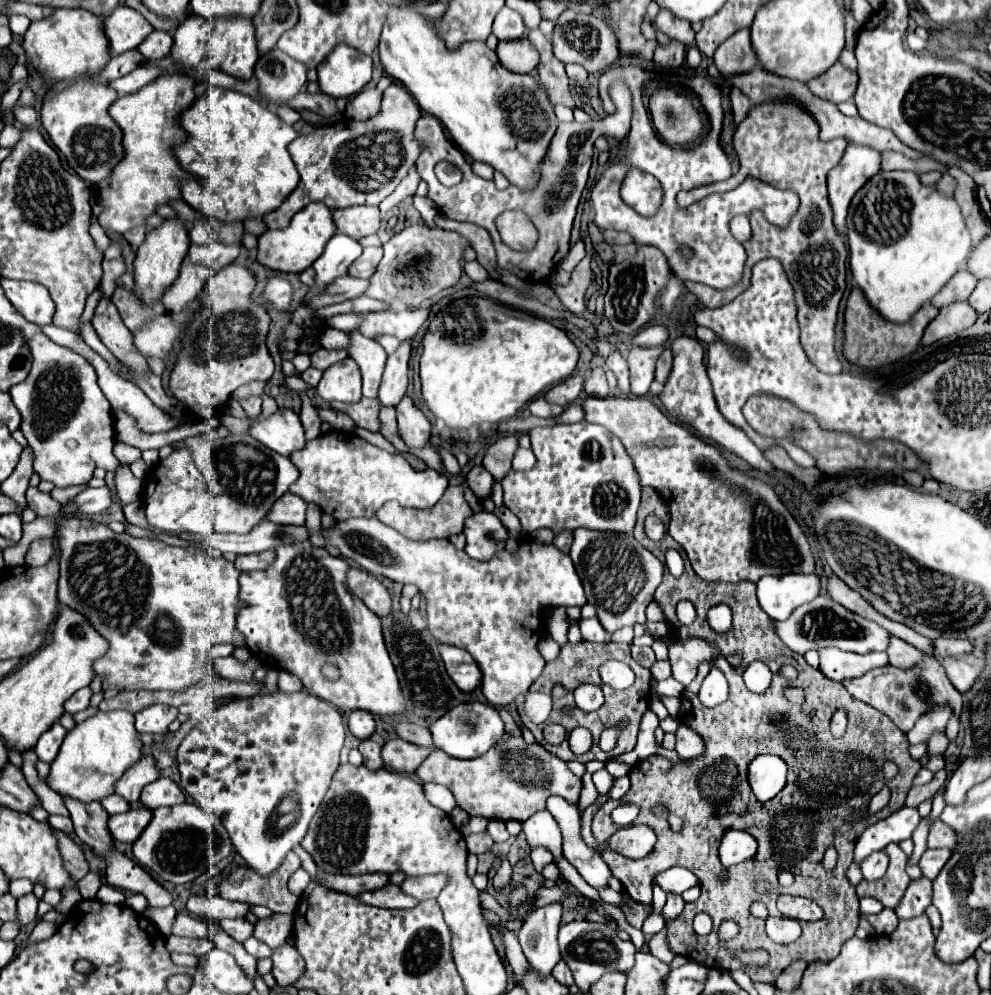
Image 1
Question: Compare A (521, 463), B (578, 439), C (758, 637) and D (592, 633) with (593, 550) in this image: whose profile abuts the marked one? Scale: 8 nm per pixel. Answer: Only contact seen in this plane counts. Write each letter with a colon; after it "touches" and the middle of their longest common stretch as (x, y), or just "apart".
A: apart
B: touches (602, 530)
C: touches (647, 549)
D: touches (602, 625)

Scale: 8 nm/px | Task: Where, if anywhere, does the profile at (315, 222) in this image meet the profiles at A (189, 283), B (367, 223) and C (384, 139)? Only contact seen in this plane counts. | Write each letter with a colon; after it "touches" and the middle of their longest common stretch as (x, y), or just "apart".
A: apart
B: touches (333, 221)
C: touches (299, 211)

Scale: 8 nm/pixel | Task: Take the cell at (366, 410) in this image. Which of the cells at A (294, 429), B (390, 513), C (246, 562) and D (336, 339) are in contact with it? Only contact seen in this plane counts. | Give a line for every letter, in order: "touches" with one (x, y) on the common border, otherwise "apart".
A: apart
B: apart
C: apart
D: apart

